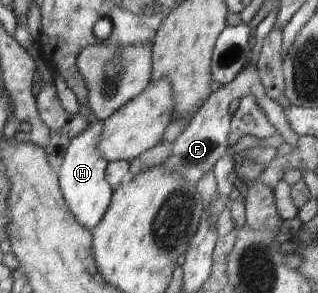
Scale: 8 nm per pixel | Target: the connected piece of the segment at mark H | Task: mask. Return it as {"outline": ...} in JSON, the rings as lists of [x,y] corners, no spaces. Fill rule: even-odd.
{"outline":[[[98,120],[96,123],[85,126],[82,134],[72,137],[59,174],[59,184],[62,196],[68,204],[68,210],[72,212],[76,222],[90,232],[104,218],[114,192],[114,188],[106,180],[105,172],[109,162],[100,156],[100,150],[98,150],[100,134],[102,134],[102,121]]]}

